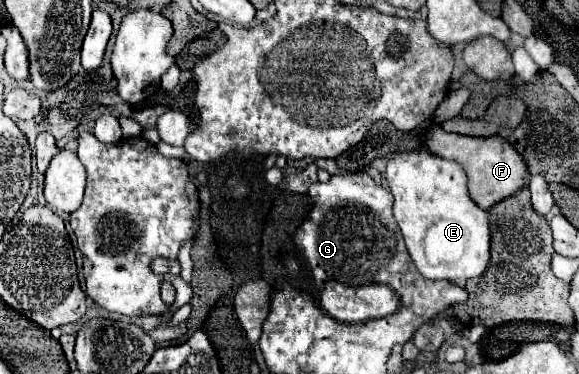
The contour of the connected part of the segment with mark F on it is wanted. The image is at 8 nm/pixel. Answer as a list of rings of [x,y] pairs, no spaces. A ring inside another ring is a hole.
[[[435,125],[427,131],[425,145],[431,153],[457,161],[465,167],[469,177],[469,195],[481,209],[491,209],[493,203],[501,203],[503,199],[519,193],[519,189],[525,189],[529,183],[527,163],[523,163],[523,157],[501,135],[467,137],[467,135],[447,133],[439,125]]]

